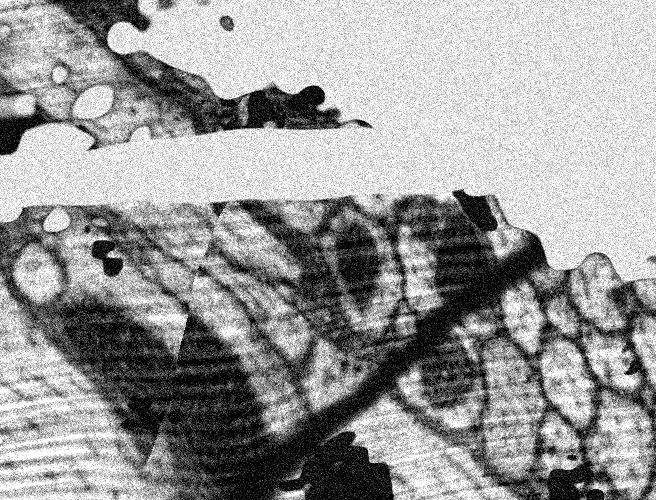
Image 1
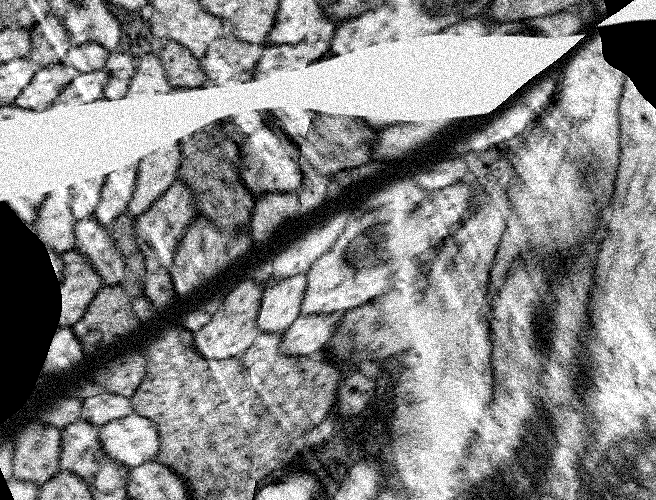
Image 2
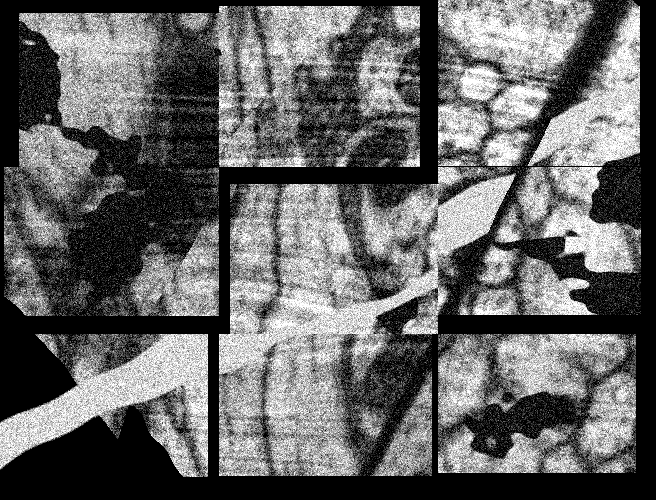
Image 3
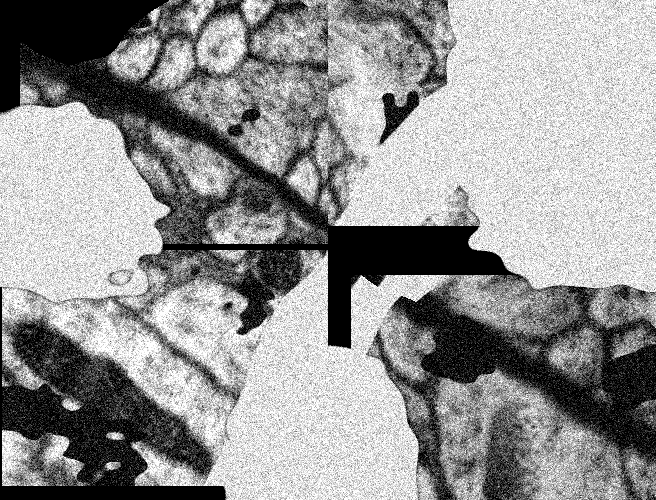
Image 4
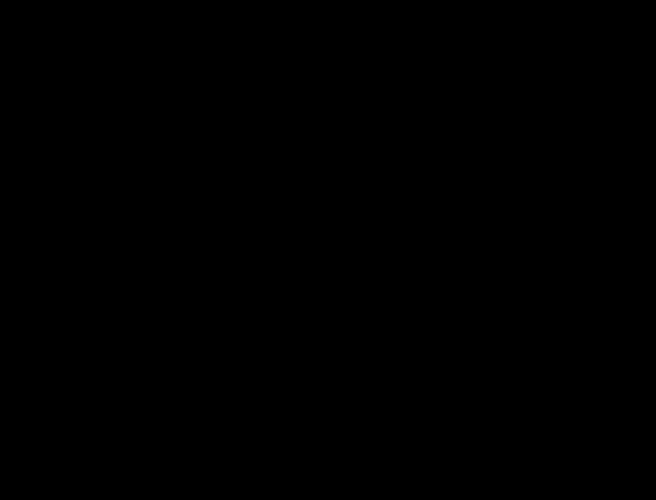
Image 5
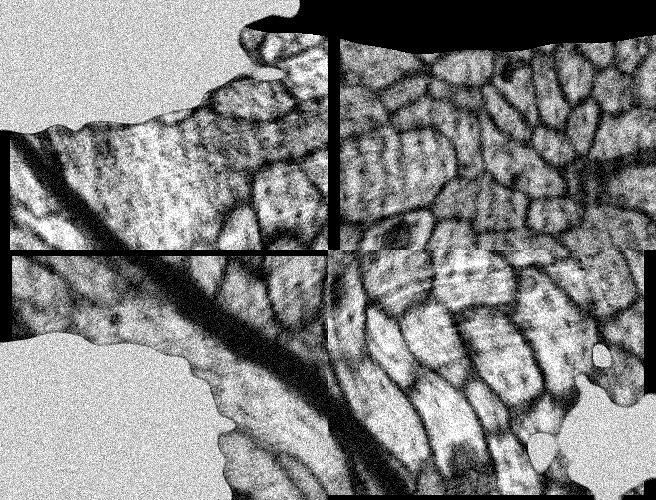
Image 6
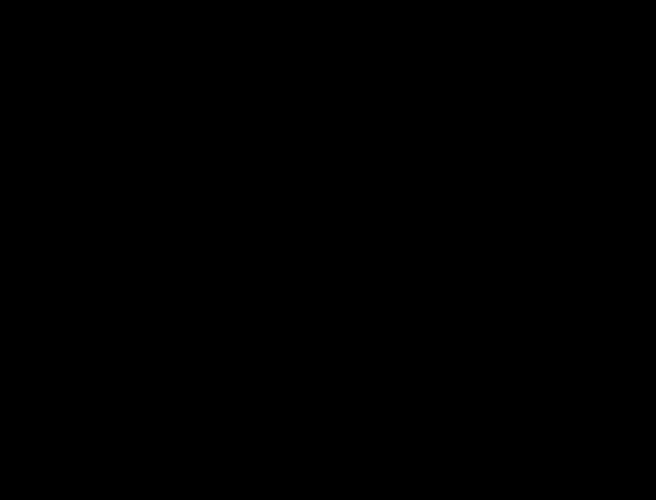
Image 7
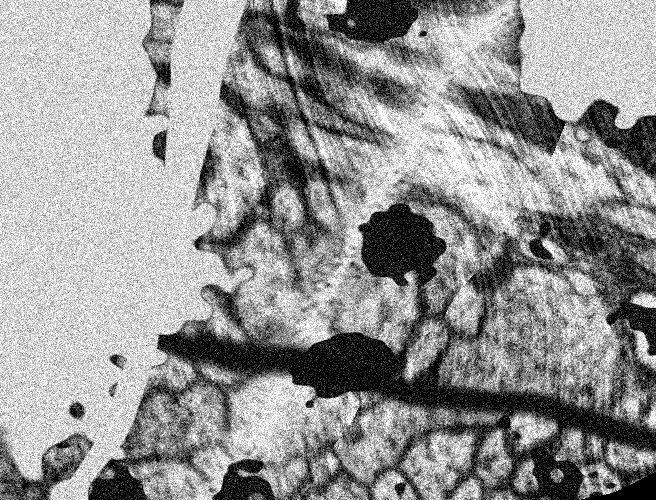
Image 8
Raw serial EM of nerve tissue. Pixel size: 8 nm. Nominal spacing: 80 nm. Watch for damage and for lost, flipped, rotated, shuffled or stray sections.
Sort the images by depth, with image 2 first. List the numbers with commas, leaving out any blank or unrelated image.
2, 8, 6, 4, 3, 1

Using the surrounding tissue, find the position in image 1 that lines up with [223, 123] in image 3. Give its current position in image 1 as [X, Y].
[217, 306]

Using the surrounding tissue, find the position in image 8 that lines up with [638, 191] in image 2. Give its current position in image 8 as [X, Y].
[303, 11]

